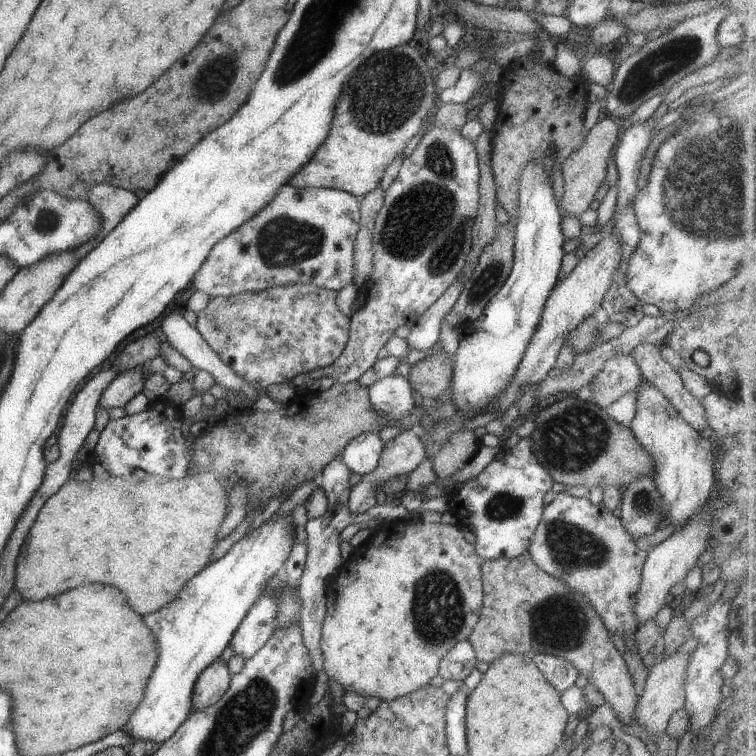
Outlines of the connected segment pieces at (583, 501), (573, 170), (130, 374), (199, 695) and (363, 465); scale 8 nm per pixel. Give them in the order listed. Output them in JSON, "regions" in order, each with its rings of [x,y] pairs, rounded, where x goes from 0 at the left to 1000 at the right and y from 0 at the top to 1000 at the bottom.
{"regions":[[[[738,652],[720,671],[700,729],[712,751],[746,769],[759,783],[778,790],[808,841],[820,839],[832,849],[835,839],[845,831],[840,804],[858,726],[840,717],[823,689],[798,664],[786,668],[775,656]]],[[[800,153],[794,155],[786,168],[776,175],[770,193],[754,204],[743,217],[746,257],[741,272],[750,283],[767,286],[778,278],[779,270],[787,263],[788,253],[803,235],[804,210],[808,209],[823,173],[824,169],[816,167],[815,161]]],[[[188,484],[161,491],[153,496],[148,505],[134,519],[130,537],[147,542],[161,540],[171,529],[175,529],[190,515],[190,504],[201,495]]],[[[286,873],[265,890],[254,914],[251,944],[286,931],[302,913],[307,894],[300,878]]],[[[497,570],[470,577],[451,601],[464,624],[481,630],[492,624],[501,612],[508,585]]]]}

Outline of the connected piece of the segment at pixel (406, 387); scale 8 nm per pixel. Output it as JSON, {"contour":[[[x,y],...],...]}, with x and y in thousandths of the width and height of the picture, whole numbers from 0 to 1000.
{"contour":[[[516,496],[488,513],[489,532],[512,560],[538,552],[556,534],[544,505],[533,496]]]}

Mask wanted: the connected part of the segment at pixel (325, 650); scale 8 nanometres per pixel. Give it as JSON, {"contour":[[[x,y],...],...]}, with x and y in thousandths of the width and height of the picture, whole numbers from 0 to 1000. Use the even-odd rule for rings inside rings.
{"contour":[[[556,685],[511,688],[497,698],[487,712],[487,718],[474,722],[442,758],[444,765],[444,798],[434,804],[434,817],[425,828],[423,854],[427,869],[427,884],[437,899],[448,902],[458,915],[471,915],[485,925],[503,923],[517,927],[537,921],[554,910],[566,906],[578,893],[585,869],[608,848],[616,848],[635,820],[639,800],[639,767],[636,761],[638,737],[631,733],[628,722],[614,713],[608,694],[590,692],[562,692]]]}

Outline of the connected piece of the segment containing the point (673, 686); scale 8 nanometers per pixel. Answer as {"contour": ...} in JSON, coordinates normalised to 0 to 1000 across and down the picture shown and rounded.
{"contour":[[[894,864],[889,868],[877,870],[858,885],[854,903],[849,915],[849,923],[843,925],[840,939],[840,952],[864,972],[868,979],[874,972],[885,956],[886,948],[892,942],[899,939],[906,933],[906,907],[909,885],[911,884],[911,865]]]}

